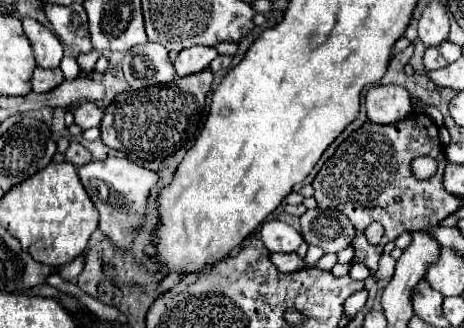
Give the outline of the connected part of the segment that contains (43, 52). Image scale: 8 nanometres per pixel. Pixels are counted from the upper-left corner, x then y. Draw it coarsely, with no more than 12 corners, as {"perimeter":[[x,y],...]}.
{"perimeter":[[27,18],[23,30],[35,46],[41,68],[57,68],[63,58],[59,38]]}

